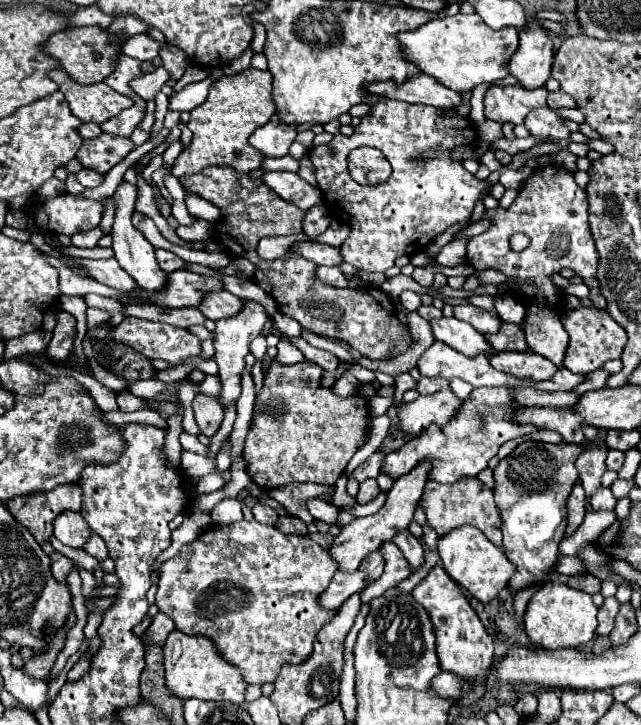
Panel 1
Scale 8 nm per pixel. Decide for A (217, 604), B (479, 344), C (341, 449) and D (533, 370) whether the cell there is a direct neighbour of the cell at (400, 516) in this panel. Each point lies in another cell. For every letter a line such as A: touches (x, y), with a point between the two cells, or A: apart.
A: touches (333, 558)
B: apart
C: apart
D: apart

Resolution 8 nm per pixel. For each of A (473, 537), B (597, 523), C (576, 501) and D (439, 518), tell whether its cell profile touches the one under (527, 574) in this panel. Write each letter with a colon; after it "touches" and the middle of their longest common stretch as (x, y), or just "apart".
A: touches (511, 563)
B: touches (559, 546)
C: touches (565, 508)
D: touches (499, 517)

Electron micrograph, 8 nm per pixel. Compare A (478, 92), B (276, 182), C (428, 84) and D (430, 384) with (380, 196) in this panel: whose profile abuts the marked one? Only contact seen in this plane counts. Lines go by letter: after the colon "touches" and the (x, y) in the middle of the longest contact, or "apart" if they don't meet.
A: touches (471, 122)
B: touches (323, 195)
C: touches (418, 103)
D: apart

